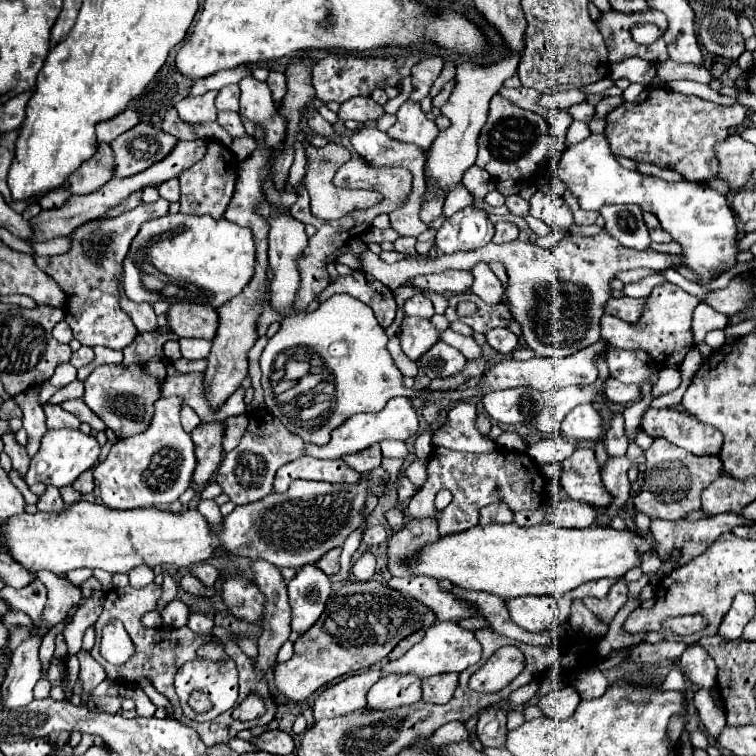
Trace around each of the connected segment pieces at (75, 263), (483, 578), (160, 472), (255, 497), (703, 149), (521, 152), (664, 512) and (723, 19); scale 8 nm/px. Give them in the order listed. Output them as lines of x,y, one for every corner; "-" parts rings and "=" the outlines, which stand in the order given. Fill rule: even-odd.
99,217
89,223
83,223
71,233
71,249
63,255
55,257
37,257
37,265
55,279
55,283
65,291
65,321
69,323
73,337
81,345
103,345
109,349
127,347
137,329
125,311
119,305
119,279
123,275
123,259
129,253
131,241
135,235
127,235
129,239
117,239
117,229
113,229
113,217
=
543,521
525,529
517,523
495,523
441,537
419,553
411,571
433,579
449,579
463,589
487,591
503,599
523,595
563,597
585,581
623,577
631,567
641,563
639,555
649,549
651,541
641,539
631,531
615,531
611,527
563,529
=
177,397
159,399
149,427
129,439
119,439
105,461
95,467
101,501
109,509
137,509
137,507
165,507
179,499
191,487
197,455
191,435
181,427
179,409
183,401
=
255,409
249,413
249,427
241,443
233,451
225,453
215,473
215,481
235,505
259,501
273,491
275,471
281,465
301,457
303,449
305,449
303,439
299,435
291,435
289,431
285,431
285,425
279,423
279,419
273,417
269,409
=
647,85
635,101
623,101
607,113
605,137
615,155
673,169
695,183
709,183
717,177
717,155
713,155
713,147
729,137
729,127
743,125
747,117
749,109
739,103
723,107
697,95
=
499,93
493,95
491,99
491,111
489,119
481,131
479,137
479,155
477,155
477,165
487,169
495,181
505,181
505,179
515,179
519,183
527,183
533,179
537,165
543,161
543,149
539,149
541,139
549,135
549,121
525,111
511,101
503,99
=
655,439
653,445
645,453
647,457
647,471
643,487
639,489
637,497
633,499
635,511
645,513
651,519
669,519
677,521
685,517
689,511
701,509
701,491
713,483
721,475
721,461
715,455
697,457
687,453
681,447
673,447
667,439
=
715,5
707,9
705,17
701,19
699,39
709,53
731,61
739,59
739,55
745,51
743,37
737,33
737,15
731,7

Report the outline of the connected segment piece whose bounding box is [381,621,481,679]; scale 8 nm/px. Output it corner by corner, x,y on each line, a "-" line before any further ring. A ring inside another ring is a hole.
437,621
427,629
423,641
413,645
403,657
387,661
381,665
381,675
417,675
419,679
441,675
441,673
461,673
463,669
475,665
481,659
481,643
475,639
473,631
459,627
453,621

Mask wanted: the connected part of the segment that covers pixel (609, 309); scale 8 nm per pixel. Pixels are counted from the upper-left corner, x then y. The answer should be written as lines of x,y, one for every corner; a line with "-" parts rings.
613,297
605,305
605,313
633,323
635,319
641,317
641,313
645,309
645,303
647,303
647,297
639,297
639,299
633,299
633,297
619,297
619,299
615,299

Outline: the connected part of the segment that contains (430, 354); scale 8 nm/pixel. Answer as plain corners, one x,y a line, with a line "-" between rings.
435,343
425,355
419,359
419,369
429,377
453,377
463,371
463,355
455,347
447,343

